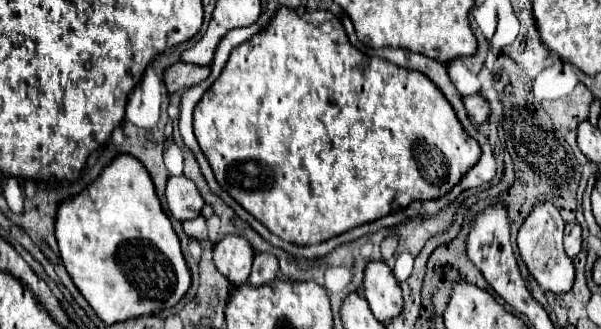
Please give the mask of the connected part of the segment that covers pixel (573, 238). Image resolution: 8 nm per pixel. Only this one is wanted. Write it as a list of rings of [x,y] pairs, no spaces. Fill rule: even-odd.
[[[579,222],[565,224],[565,250],[571,258],[575,258],[579,254],[581,242],[583,242],[583,232],[581,232]]]

